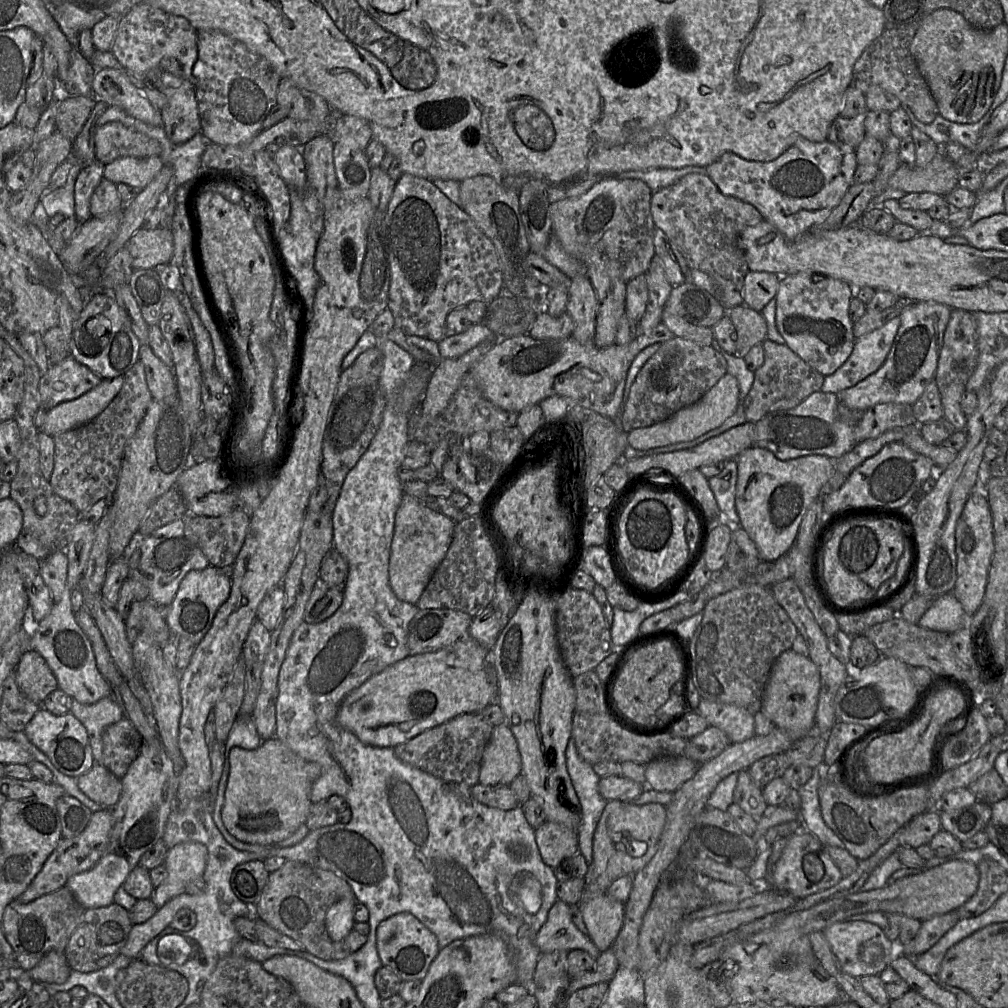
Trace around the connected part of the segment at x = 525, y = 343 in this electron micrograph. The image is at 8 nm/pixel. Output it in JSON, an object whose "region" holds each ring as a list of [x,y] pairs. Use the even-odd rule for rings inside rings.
{"region":[[[662,323],[649,333],[639,334],[624,346],[605,348],[584,345],[572,336],[561,340],[537,340],[528,334],[500,339],[471,369],[484,397],[494,406],[520,413],[542,400],[559,396],[569,405],[580,405],[609,419],[619,417],[628,369],[647,346],[673,338]]]}

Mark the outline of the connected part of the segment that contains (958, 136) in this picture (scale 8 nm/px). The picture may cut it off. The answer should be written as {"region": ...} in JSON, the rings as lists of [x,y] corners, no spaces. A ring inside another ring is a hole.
{"region":[[[990,106],[987,112],[978,122],[971,124],[962,124],[951,121],[944,121],[941,115],[938,115],[933,124],[940,125],[939,128],[942,133],[948,134],[952,142],[957,142],[968,150],[973,151],[982,136],[984,126],[989,122],[991,115],[995,110]]]}

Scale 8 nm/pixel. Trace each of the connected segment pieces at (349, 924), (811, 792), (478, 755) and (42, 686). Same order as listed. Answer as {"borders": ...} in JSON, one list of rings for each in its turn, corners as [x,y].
{"borders":[[[[340,899],[328,909],[325,925],[333,942],[344,940],[353,929],[356,901],[354,899]]],[[[821,768],[814,770],[811,779],[798,789],[801,797],[799,819],[804,829],[813,834],[823,846],[845,848],[839,837],[827,826],[822,817],[819,787],[824,779]]],[[[480,713],[462,714],[393,748],[402,762],[416,767],[436,778],[466,784],[479,783],[484,749],[490,740],[494,726],[486,722]]],[[[32,648],[22,654],[15,674],[20,691],[40,708],[46,697],[58,688],[57,679],[48,663]]]]}

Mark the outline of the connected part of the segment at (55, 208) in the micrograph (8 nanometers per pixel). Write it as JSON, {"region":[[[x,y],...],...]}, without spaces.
{"region":[[[73,154],[65,161],[71,162],[65,185],[55,190],[48,189],[40,199],[40,204],[49,217],[57,213],[62,214],[65,218],[75,217],[74,185],[84,165]]]}

